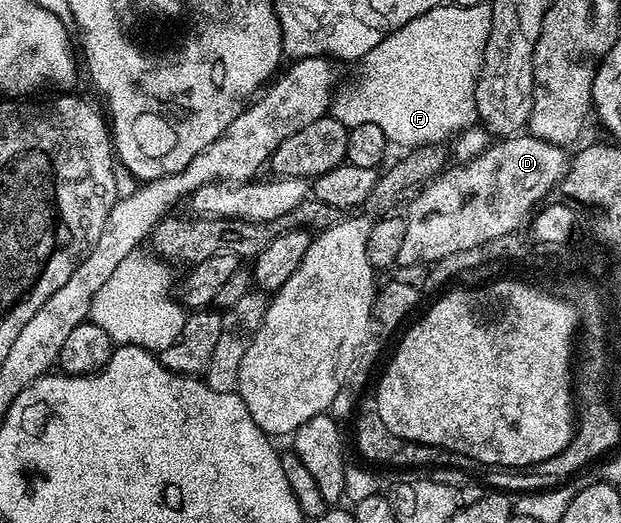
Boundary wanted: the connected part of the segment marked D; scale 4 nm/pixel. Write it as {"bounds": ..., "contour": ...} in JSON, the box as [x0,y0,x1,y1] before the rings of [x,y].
{"bounds":[399,135,570,266],"contour":[[[517,135],[489,144],[485,153],[469,161],[453,164],[453,169],[445,168],[411,198],[412,206],[404,217],[406,239],[402,243],[399,264],[427,266],[454,252],[469,250],[495,236],[519,230],[520,224],[524,220],[527,222],[533,210],[545,200],[543,197],[555,185],[557,188],[563,182],[570,160],[569,154],[564,153],[567,153],[565,146],[546,143],[531,135]]]}

